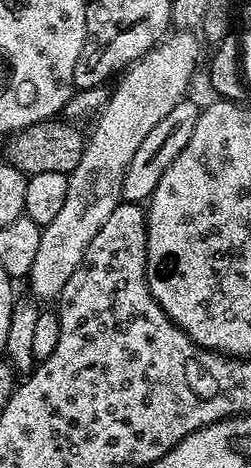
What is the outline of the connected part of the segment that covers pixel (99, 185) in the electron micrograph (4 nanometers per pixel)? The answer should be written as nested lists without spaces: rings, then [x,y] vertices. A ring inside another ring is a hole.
[[[177,31],[172,35],[158,43],[142,59],[138,59],[116,80],[117,88],[114,86],[110,90],[109,99],[96,116],[92,124],[93,132],[88,132],[85,140],[83,157],[79,160],[79,165],[75,165],[75,169],[68,174],[67,197],[63,206],[56,217],[41,229],[39,250],[35,262],[31,264],[31,273],[27,280],[27,286],[33,290],[34,300],[56,300],[60,296],[63,285],[67,285],[71,278],[71,273],[79,269],[79,261],[83,261],[87,245],[91,245],[95,233],[103,229],[103,221],[107,221],[107,217],[111,217],[111,213],[123,202],[123,177],[127,173],[127,165],[131,165],[131,157],[135,157],[135,152],[139,145],[143,145],[147,133],[151,133],[151,129],[155,129],[155,125],[159,125],[159,121],[163,121],[163,117],[167,117],[167,113],[171,113],[171,109],[175,109],[175,105],[179,105],[186,98],[185,90],[197,71],[197,58],[201,55],[203,43],[193,31]]]

